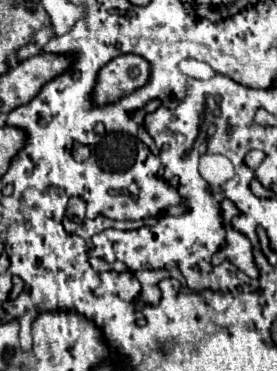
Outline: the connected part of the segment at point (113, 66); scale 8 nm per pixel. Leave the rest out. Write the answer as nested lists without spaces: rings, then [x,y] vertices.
[[[120,54],[98,72],[92,104],[114,104],[150,80],[150,64],[138,54]]]

